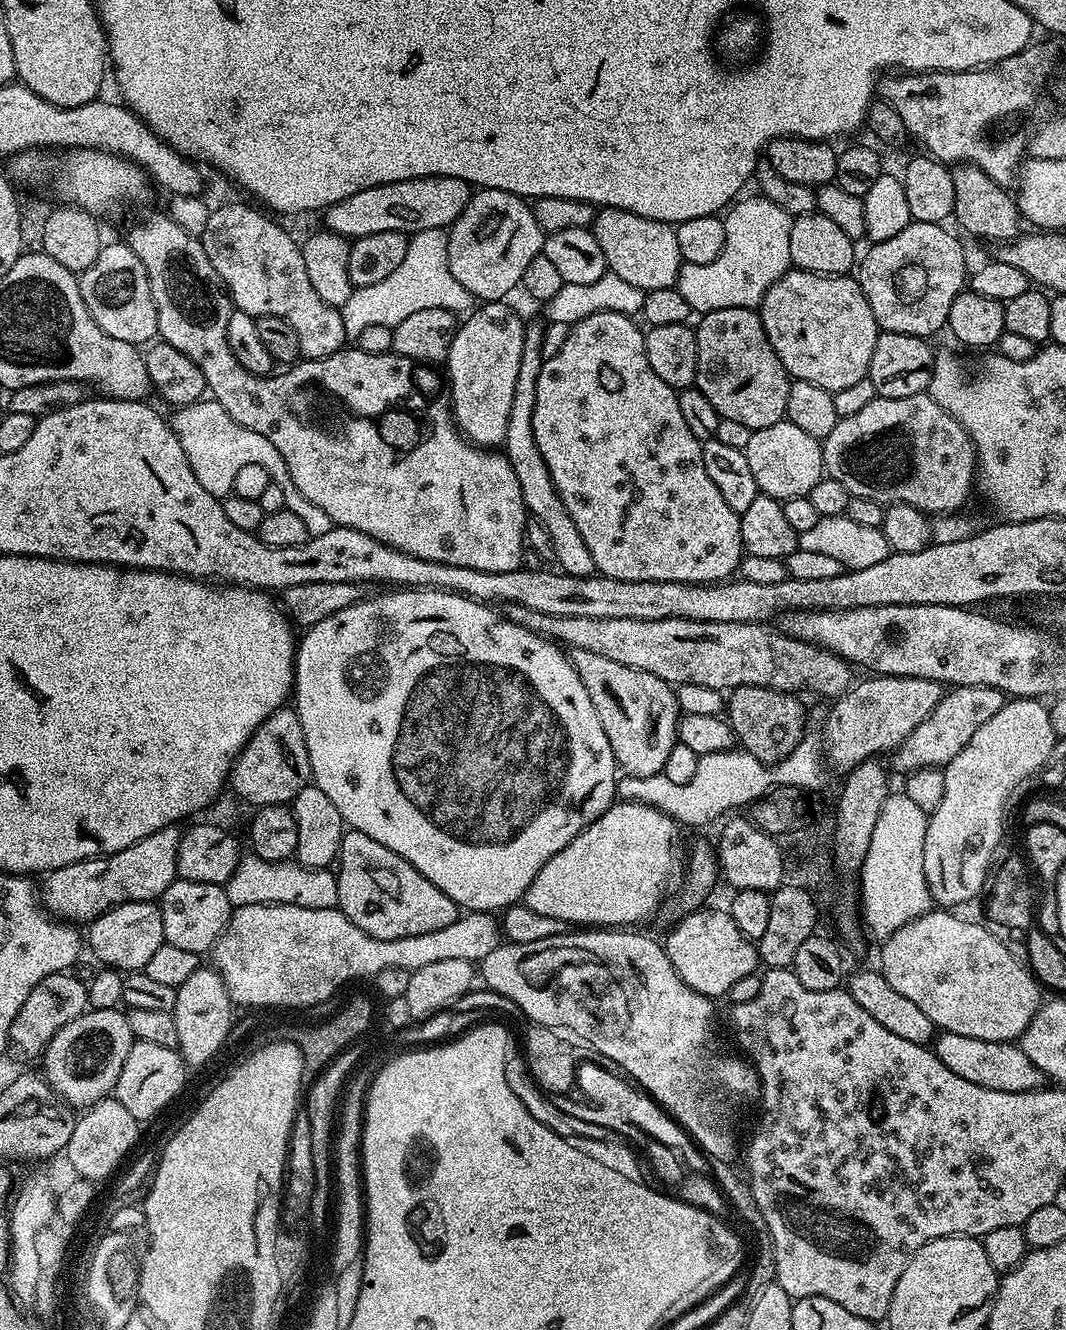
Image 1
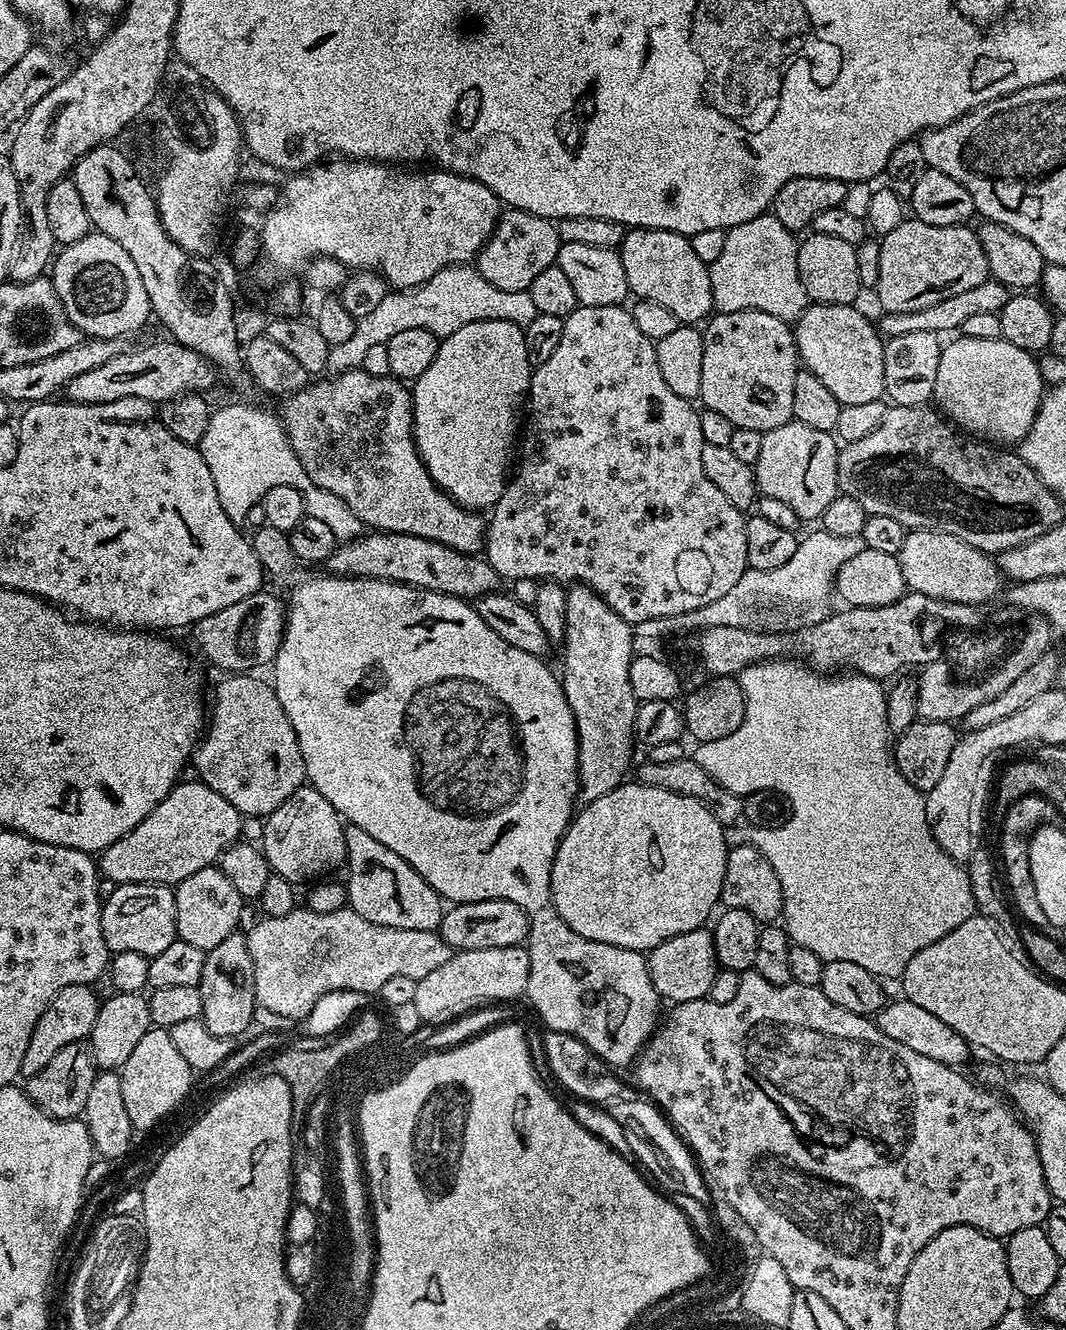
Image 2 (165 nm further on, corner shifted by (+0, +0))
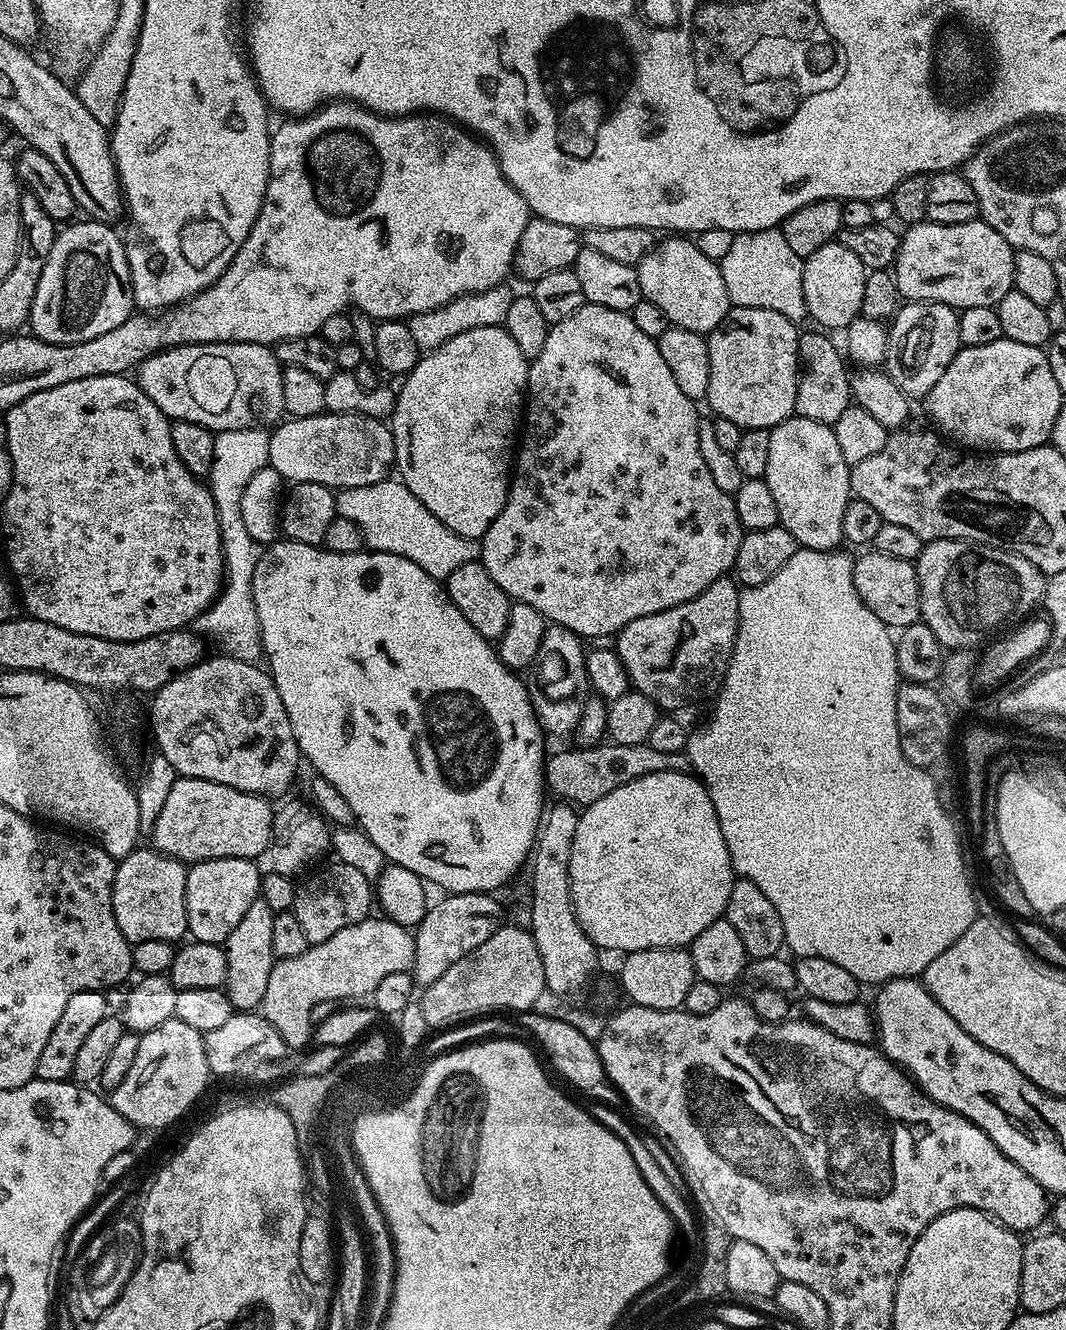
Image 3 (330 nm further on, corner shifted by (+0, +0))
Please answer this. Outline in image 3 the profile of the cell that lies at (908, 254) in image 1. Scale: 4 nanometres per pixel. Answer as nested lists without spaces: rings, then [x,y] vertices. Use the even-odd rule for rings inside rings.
[[[979,218],[961,224],[934,224],[921,222],[907,225],[900,237],[900,249],[896,255],[894,273],[896,288],[908,302],[949,304],[957,310],[970,306],[990,306],[995,308],[1006,294],[1014,288],[1014,258],[1016,252],[994,226]]]

